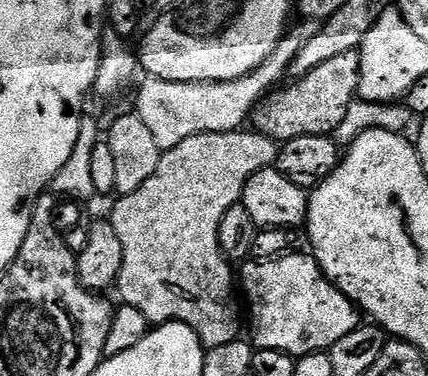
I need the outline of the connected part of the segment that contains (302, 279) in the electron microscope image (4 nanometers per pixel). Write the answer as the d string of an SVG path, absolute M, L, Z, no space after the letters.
M290 251L276 259L249 259L240 266L239 269L239 281L245 284L245 293L249 296L249 309L253 314L248 314L247 325L253 328L253 337L251 341L257 349L274 349L280 353L288 353L290 357L296 359L307 355L308 353L320 353L322 351L328 351L335 343L339 343L339 339L343 339L343 335L351 335L351 331L355 331L359 324L359 310L352 301L347 299L347 295L343 295L341 291L336 289L334 285L322 274L320 267L317 265L316 259L312 255L306 255L305 257L298 251Z

